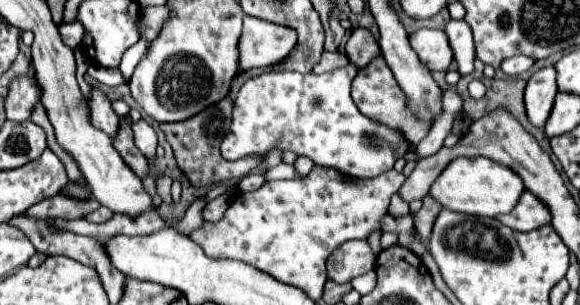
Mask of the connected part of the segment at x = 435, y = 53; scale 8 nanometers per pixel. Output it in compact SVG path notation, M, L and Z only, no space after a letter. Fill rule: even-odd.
M421 28L409 36L411 48L429 70L447 72L451 64L451 48L443 30Z

